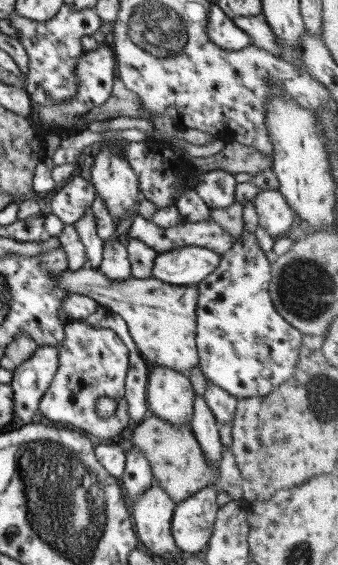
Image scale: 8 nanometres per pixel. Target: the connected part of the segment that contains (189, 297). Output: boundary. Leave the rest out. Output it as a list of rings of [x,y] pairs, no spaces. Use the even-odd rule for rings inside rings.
[[[87,268],[87,270],[63,270],[59,271],[59,276],[55,278],[55,283],[59,289],[68,290],[68,294],[84,295],[93,299],[97,305],[107,308],[109,312],[116,313],[126,324],[126,328],[132,342],[140,352],[143,360],[149,366],[164,366],[180,373],[185,373],[191,367],[198,364],[198,354],[195,346],[195,306],[197,303],[196,286],[172,286],[159,280],[151,278],[130,278],[123,282],[111,282],[103,274],[99,274],[98,268]]]

